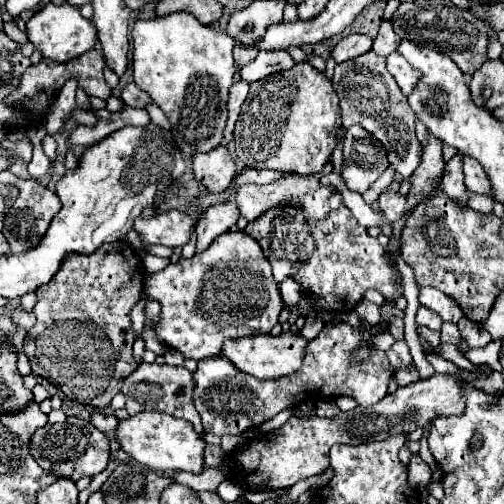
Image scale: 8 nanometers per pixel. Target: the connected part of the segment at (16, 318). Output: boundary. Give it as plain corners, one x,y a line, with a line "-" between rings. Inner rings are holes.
15,308
15,310
11,312
11,320
13,320
13,324
15,324
17,330
29,332
29,330
33,328
33,324
35,324
35,314
33,314
33,312
25,312
25,310
21,310
21,308

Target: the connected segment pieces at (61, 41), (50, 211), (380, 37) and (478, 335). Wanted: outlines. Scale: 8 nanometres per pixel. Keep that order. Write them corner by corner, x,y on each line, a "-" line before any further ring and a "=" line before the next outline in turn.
49,2
27,20
27,38
43,54
45,60
69,62
71,58
85,54
97,44
97,30
91,20
85,20
81,16
79,8
69,4
55,6
=
19,180
17,188
19,188
19,198
7,210
5,228
3,228
3,234
5,234
13,254
21,254
25,250
33,250
33,246
37,246
37,242
41,242
41,238
45,236
45,230
49,228
51,218
61,208
61,202
59,202
57,194
51,192
49,188
45,188
39,180
=
385,20
379,28
377,38
373,40
373,52
377,52
379,56
389,56
391,52
397,50
397,46
401,44
401,40
397,38
397,34
393,32
393,26
389,20
=
466,317
457,323
461,337
467,340
470,348
480,348
492,341
490,334
481,325
472,322

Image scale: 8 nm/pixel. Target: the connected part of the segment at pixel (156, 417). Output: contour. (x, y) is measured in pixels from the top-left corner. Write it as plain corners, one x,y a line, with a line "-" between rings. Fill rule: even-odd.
141,412
125,420
119,420
119,426
115,428
115,442
123,452
131,454
137,462
141,462
153,472
183,470
197,474
203,468
203,436
197,434
189,422
177,420
169,414

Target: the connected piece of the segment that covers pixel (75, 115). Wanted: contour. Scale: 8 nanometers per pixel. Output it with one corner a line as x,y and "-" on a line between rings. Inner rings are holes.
75,107
75,109
72,111
71,117
78,123
87,126
94,126
99,121
99,118
97,118
97,116
95,116
95,114
93,114
91,111
82,110
78,107

